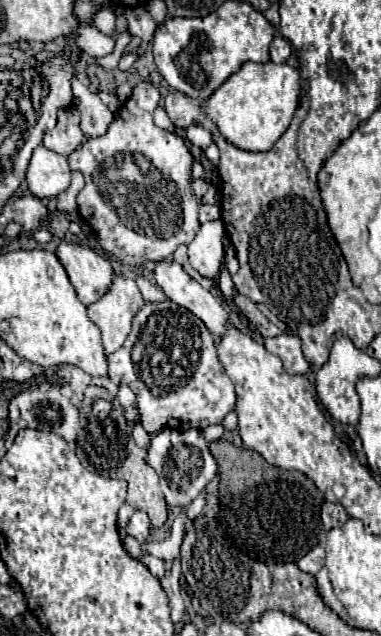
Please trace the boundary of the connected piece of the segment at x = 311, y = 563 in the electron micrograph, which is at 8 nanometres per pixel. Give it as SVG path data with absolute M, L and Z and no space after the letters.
M320 544L318 546L314 546L306 556L302 556L300 558L300 562L298 562L298 568L302 570L302 572L306 572L306 574L316 574L322 566L324 566L324 547Z

